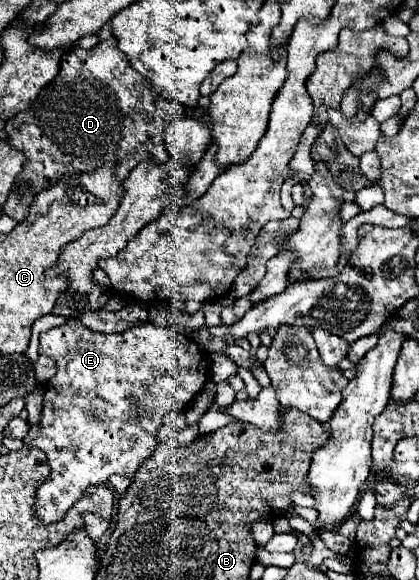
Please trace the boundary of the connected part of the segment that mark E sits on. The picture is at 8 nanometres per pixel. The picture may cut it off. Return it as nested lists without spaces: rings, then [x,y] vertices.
[[[70,317],[64,325],[58,325],[58,327],[52,327],[44,333],[40,333],[40,353],[54,359],[56,365],[58,365],[58,371],[56,375],[48,381],[46,385],[46,393],[44,393],[44,409],[42,409],[42,419],[38,425],[32,425],[30,433],[24,437],[24,443],[30,447],[38,447],[46,453],[48,457],[48,465],[52,467],[50,471],[50,477],[36,489],[36,503],[34,503],[34,515],[38,519],[42,519],[44,523],[56,523],[62,519],[62,515],[66,515],[66,511],[74,505],[74,501],[82,499],[88,491],[88,487],[92,485],[102,485],[108,481],[108,477],[112,473],[118,473],[118,475],[126,475],[126,477],[134,477],[134,471],[154,453],[156,449],[156,433],[158,429],[162,427],[162,417],[164,413],[168,411],[184,411],[192,405],[194,397],[204,389],[206,381],[208,381],[208,355],[205,356],[202,347],[196,343],[190,337],[186,337],[184,333],[180,331],[174,331],[172,327],[160,327],[160,325],[154,325],[154,323],[144,323],[144,325],[134,325],[134,327],[128,327],[126,331],[122,333],[96,333],[96,331],[90,331],[88,327],[84,327],[80,323],[80,319],[76,317]]]

